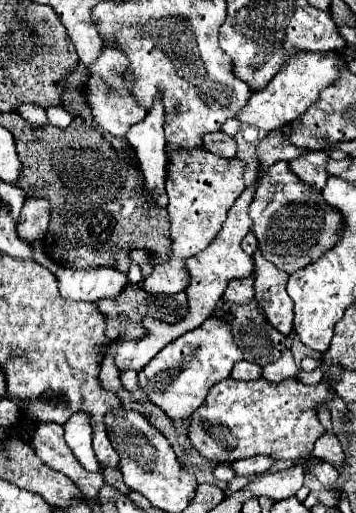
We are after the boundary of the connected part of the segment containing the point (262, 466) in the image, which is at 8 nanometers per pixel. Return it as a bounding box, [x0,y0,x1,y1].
[230,456,272,478]

